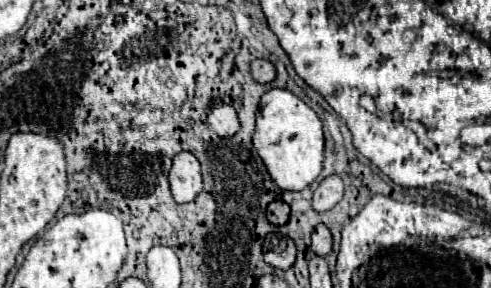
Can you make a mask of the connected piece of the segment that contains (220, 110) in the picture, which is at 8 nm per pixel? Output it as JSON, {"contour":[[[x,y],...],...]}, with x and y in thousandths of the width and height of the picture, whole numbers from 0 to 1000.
{"contour":[[[436,351],[424,378],[424,434],[448,476],[473,476],[489,448],[489,420],[481,406],[477,372],[456,365],[452,351]]]}

